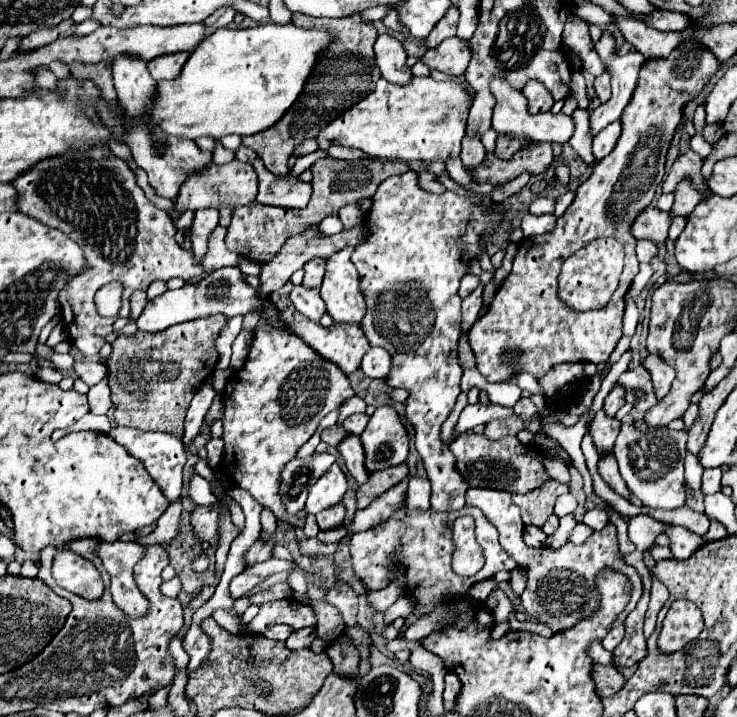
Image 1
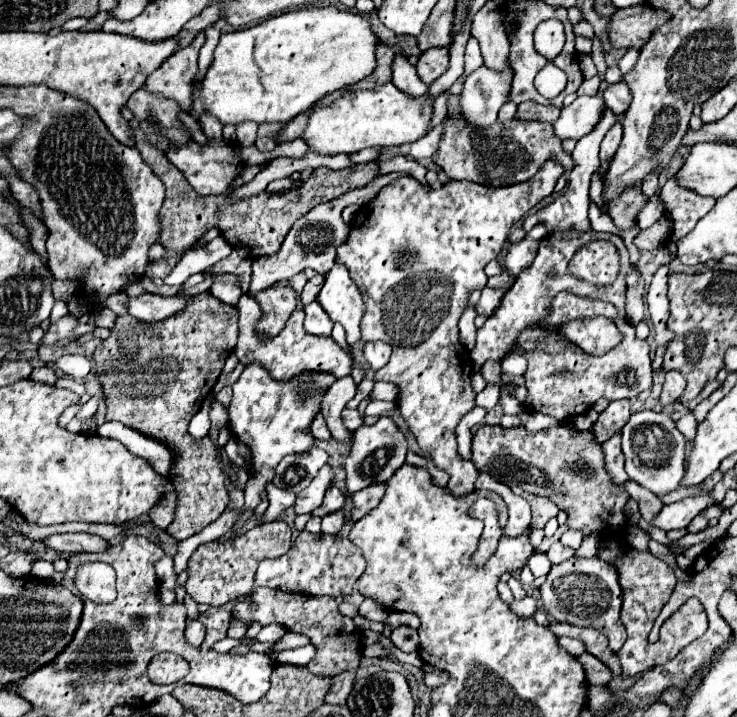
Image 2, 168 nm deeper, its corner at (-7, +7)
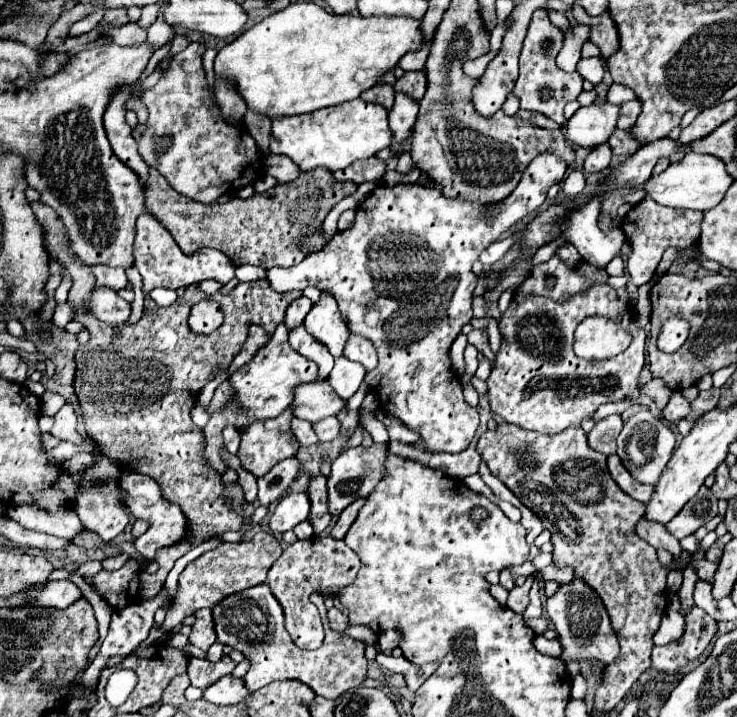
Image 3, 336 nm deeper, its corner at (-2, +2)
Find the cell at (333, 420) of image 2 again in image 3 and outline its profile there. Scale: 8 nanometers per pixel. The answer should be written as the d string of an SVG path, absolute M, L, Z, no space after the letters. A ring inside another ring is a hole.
M325 379L311 385L299 385L299 389L295 389L295 401L291 407L299 419L319 421L327 415L337 415L345 407L345 401Z

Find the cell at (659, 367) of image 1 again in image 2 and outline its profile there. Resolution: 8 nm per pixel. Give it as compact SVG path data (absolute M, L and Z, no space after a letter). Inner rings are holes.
M676 370L666 372L666 382L664 382L664 388L662 388L662 394L660 394L660 404L668 406L668 404L678 402L684 388L686 388L686 380L680 372L676 372Z

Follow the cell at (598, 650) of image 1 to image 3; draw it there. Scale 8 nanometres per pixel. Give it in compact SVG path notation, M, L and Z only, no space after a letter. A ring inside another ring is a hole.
M543 635L535 637L535 649L539 649L539 653L545 653L549 657L561 657L563 655L563 647L561 647L559 639L545 639Z

